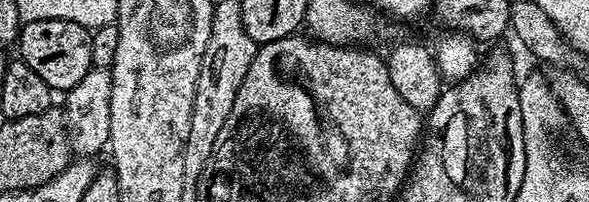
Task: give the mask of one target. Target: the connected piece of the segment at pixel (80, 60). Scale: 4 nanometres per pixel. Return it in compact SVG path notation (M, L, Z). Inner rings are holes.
M46 18L45 20L29 20L18 33L20 44L19 59L24 61L46 86L57 93L66 94L92 69L92 37L89 29L78 26L78 22L70 22L62 18Z

